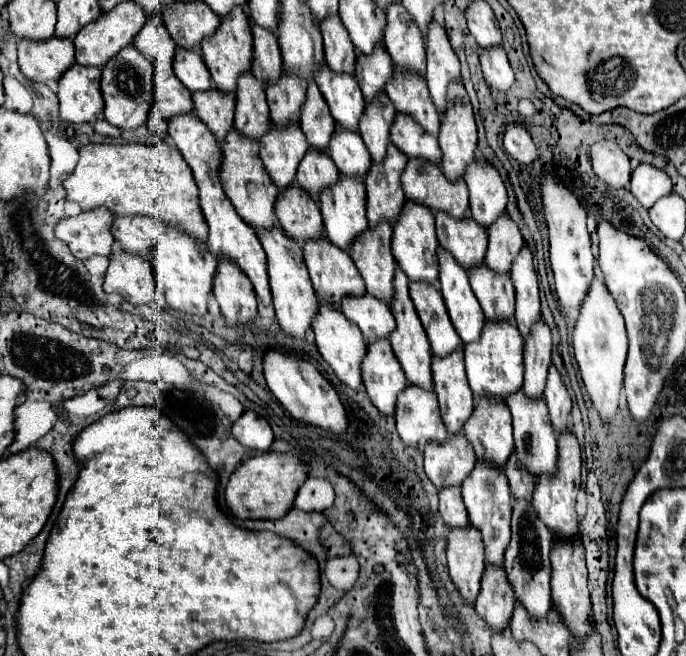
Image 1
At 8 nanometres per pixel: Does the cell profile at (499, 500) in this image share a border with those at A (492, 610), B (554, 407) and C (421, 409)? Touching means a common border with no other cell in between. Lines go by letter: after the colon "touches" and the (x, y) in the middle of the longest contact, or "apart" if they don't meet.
A: touches (494, 567)
B: apart
C: apart

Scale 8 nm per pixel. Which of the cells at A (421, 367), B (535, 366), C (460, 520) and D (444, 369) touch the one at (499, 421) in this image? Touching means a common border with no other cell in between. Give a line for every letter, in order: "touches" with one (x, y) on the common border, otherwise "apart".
A: apart
B: apart
C: apart
D: touches (470, 416)

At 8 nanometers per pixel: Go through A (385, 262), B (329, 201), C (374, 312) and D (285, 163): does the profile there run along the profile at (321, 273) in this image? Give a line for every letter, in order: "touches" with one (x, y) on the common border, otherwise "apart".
A: touches (357, 270)
B: touches (335, 245)
C: touches (351, 296)
D: apart

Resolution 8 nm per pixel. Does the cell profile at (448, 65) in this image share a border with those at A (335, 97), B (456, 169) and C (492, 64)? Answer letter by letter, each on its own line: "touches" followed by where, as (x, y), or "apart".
A: apart
B: touches (448, 95)
C: apart

